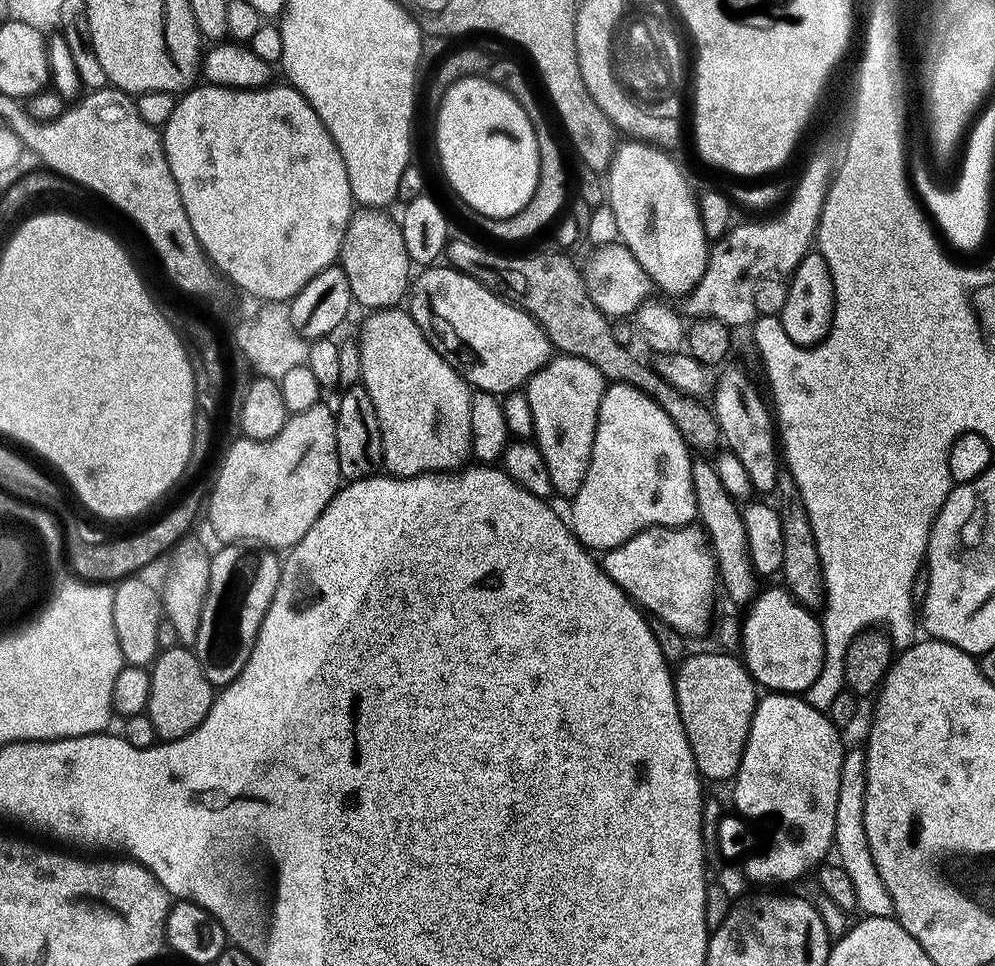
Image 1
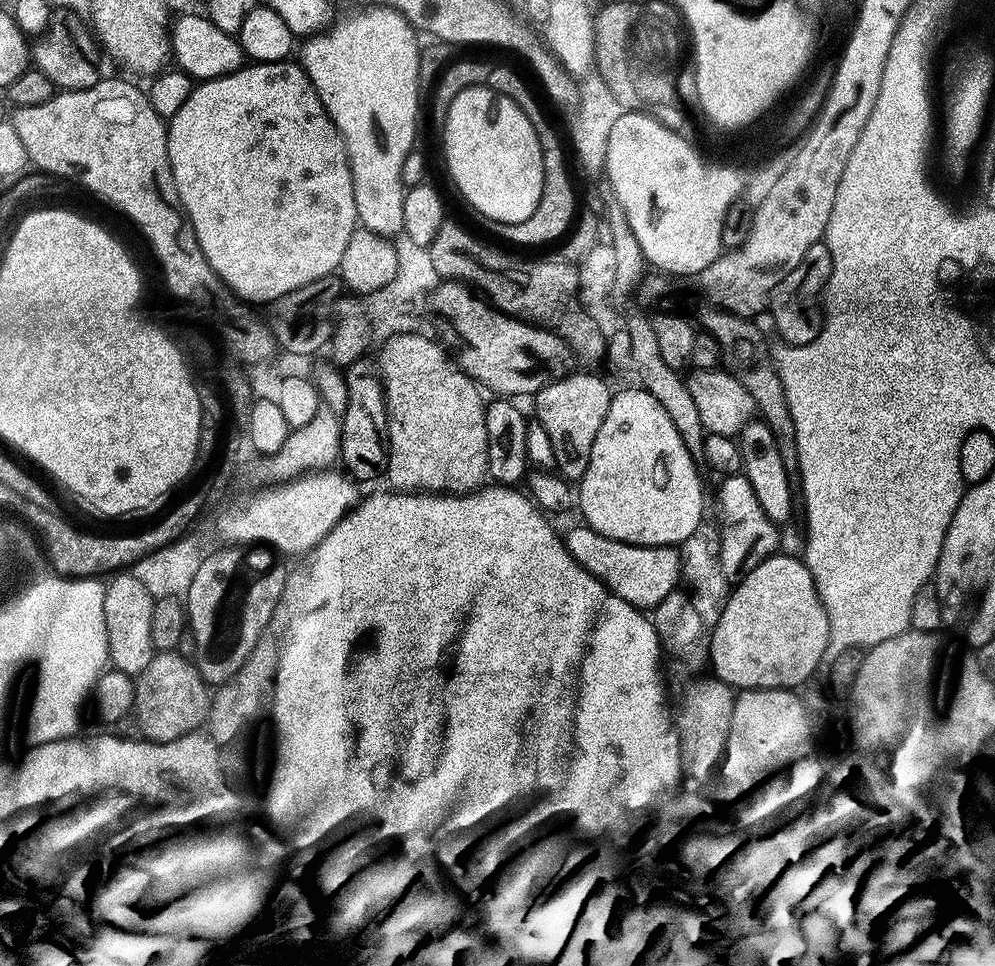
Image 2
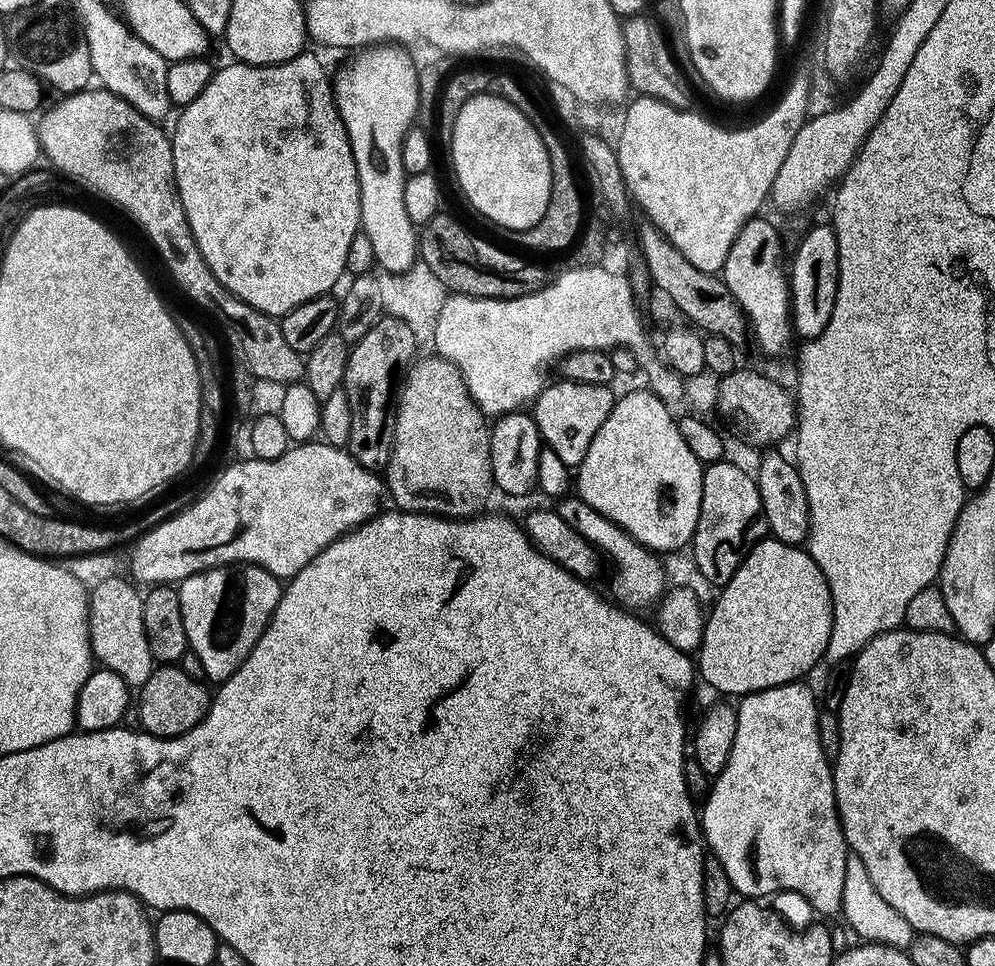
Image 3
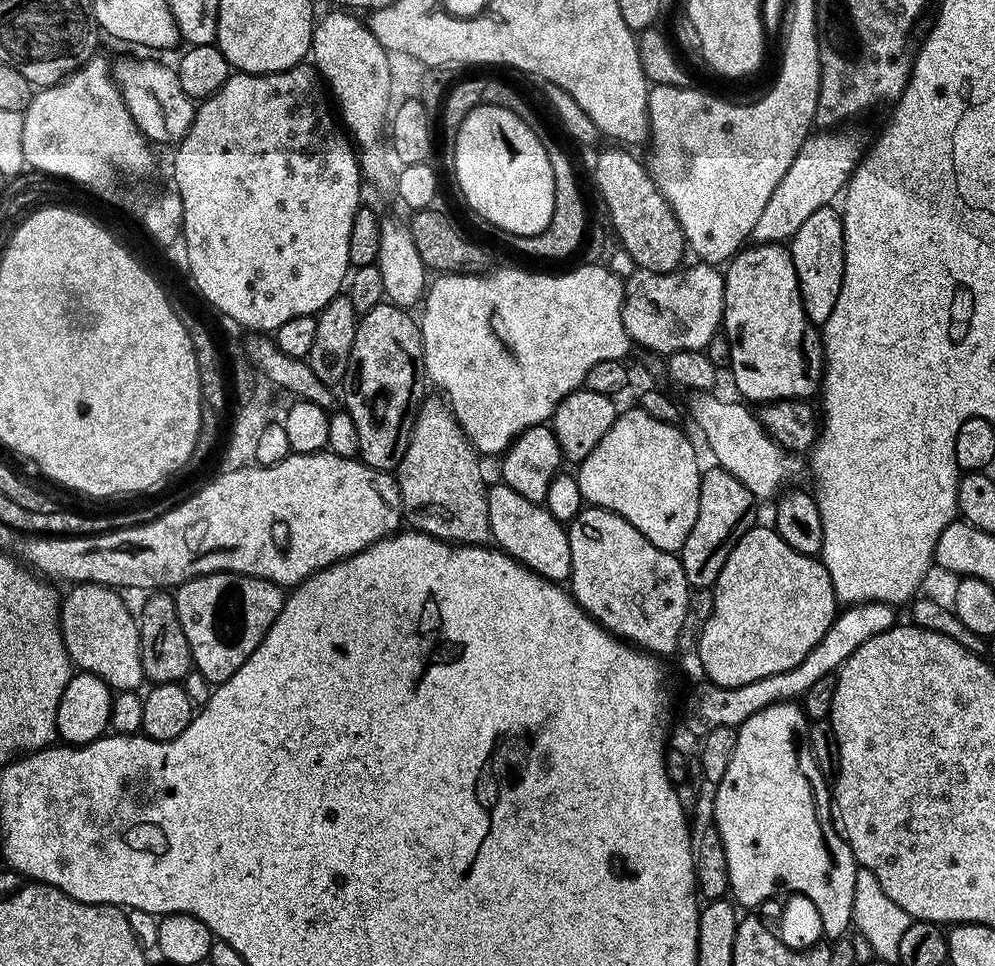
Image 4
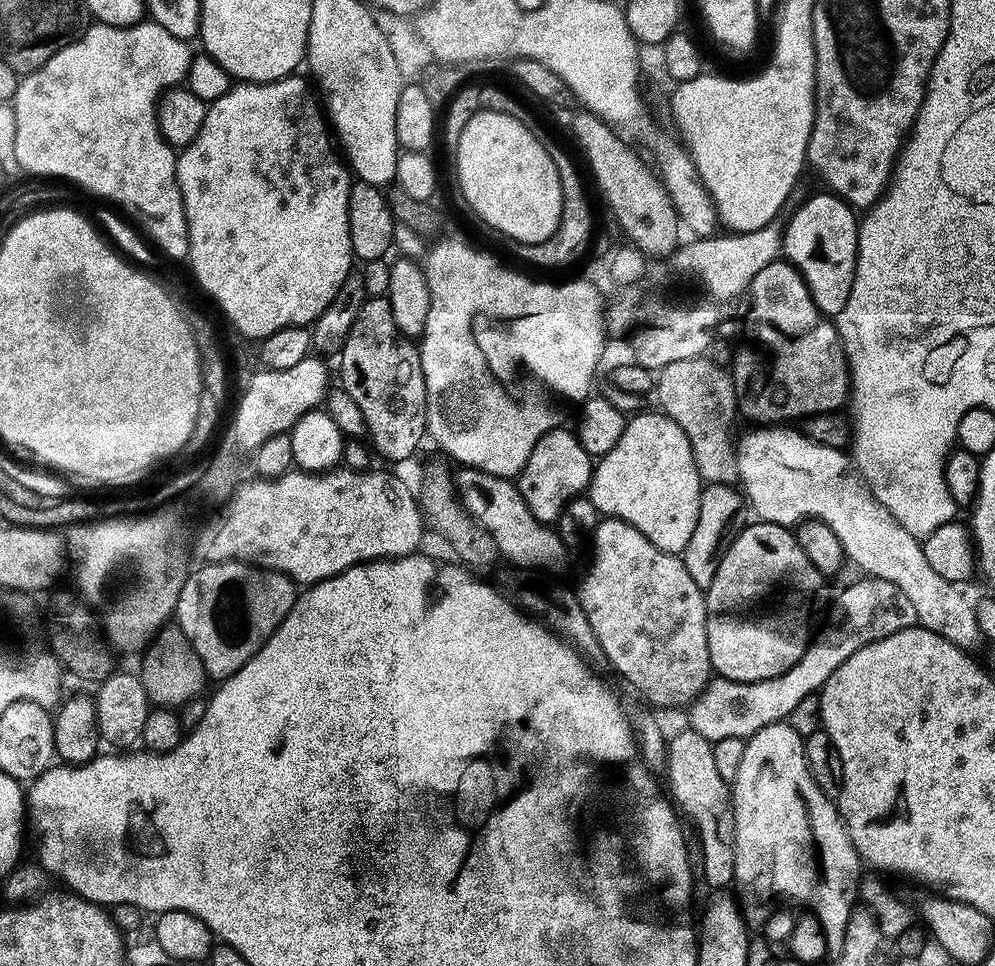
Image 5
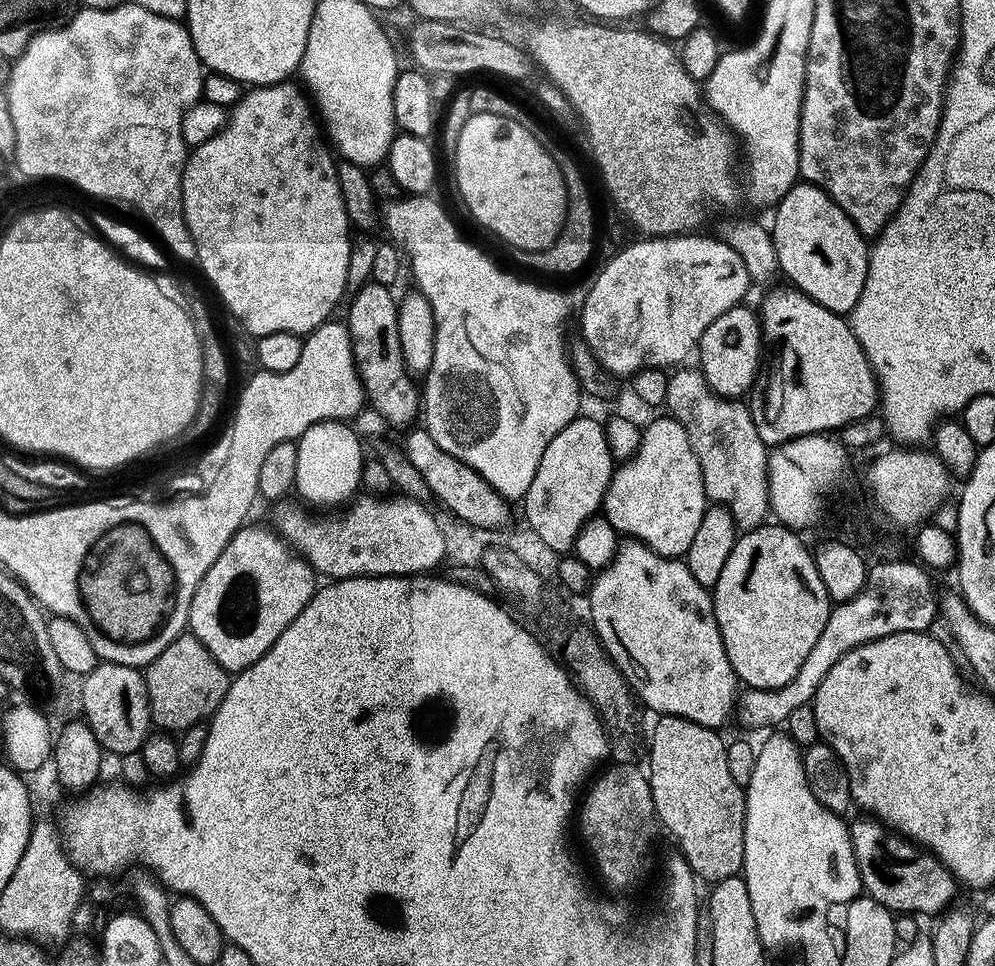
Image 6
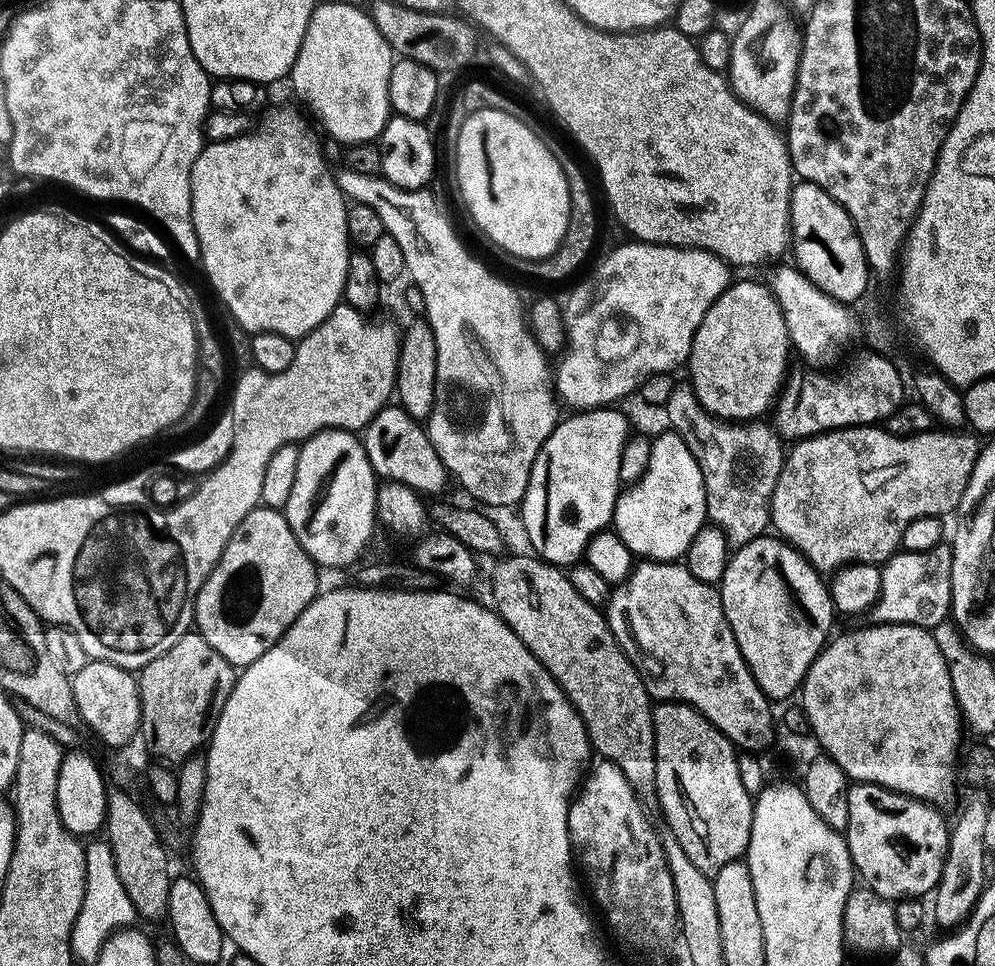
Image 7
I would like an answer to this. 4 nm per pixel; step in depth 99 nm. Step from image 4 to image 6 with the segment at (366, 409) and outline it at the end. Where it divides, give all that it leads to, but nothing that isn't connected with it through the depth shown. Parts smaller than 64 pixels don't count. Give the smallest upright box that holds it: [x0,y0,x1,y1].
[346,282,422,428]

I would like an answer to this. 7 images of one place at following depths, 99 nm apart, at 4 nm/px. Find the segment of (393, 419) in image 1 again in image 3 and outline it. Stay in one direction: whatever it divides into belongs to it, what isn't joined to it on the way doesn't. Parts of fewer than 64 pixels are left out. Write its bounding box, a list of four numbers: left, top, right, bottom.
[382,354,494,518]

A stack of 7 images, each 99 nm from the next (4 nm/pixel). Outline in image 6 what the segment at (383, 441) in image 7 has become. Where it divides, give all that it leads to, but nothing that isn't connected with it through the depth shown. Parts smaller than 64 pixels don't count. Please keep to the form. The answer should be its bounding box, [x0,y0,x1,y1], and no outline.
[402,430,512,529]

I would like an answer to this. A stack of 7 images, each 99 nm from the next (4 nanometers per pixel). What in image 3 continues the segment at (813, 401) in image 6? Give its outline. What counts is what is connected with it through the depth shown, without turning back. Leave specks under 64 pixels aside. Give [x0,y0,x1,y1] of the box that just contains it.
[722,214,794,356]

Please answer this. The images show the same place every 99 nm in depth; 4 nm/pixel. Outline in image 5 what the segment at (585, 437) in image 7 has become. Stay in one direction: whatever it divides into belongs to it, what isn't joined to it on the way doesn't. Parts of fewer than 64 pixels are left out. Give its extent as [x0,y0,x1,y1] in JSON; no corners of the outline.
[518,427,593,526]

